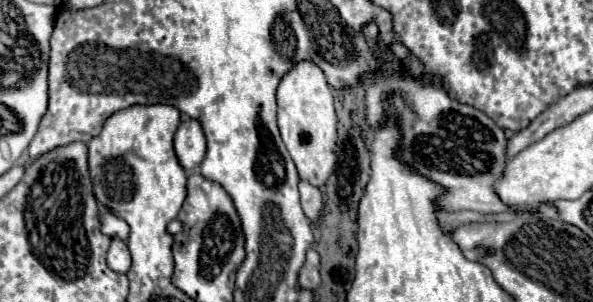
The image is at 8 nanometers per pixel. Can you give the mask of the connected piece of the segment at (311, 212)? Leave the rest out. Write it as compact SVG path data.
M300 180L300 202L302 210L310 220L316 220L322 212L322 192L306 180Z

